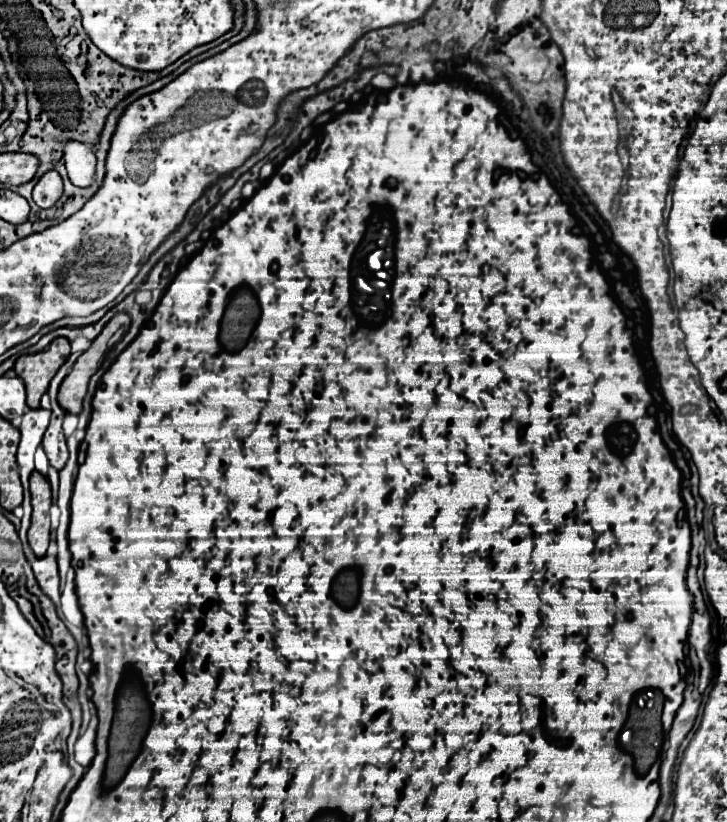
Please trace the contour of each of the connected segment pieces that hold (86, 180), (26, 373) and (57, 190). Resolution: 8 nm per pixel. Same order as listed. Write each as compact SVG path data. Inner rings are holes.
M62 141L62 149L66 165L72 165L66 167L70 181L78 187L88 187L94 181L94 167L96 167L94 151L78 141Z
M56 337L44 351L34 355L20 355L16 359L14 371L22 377L28 391L28 407L40 407L40 397L48 389L48 383L60 369L60 365L70 355L70 341L66 337Z
M50 169L34 185L32 199L40 209L48 209L62 197L62 193L64 193L64 183L60 173L56 169Z

